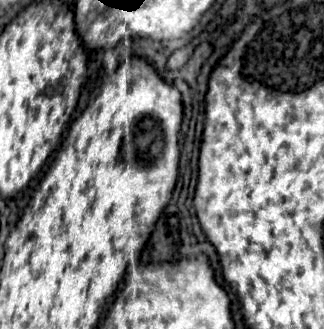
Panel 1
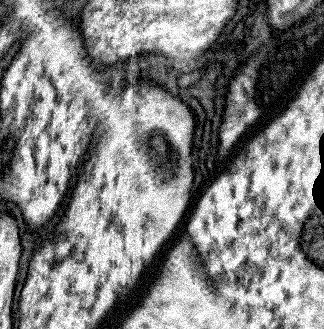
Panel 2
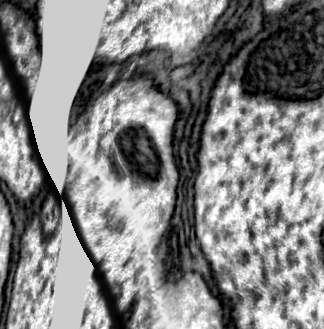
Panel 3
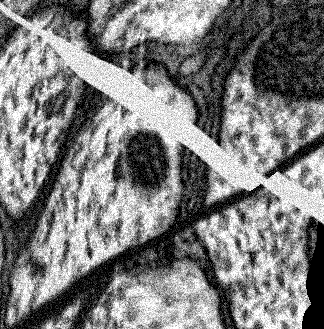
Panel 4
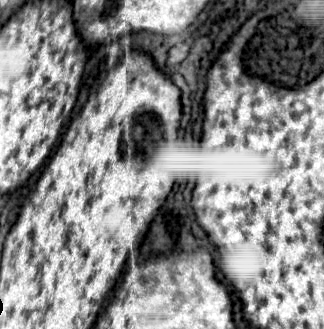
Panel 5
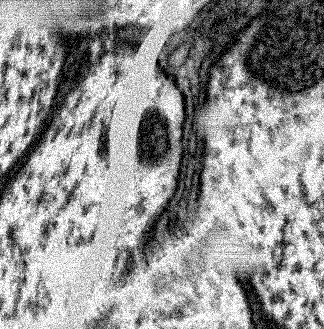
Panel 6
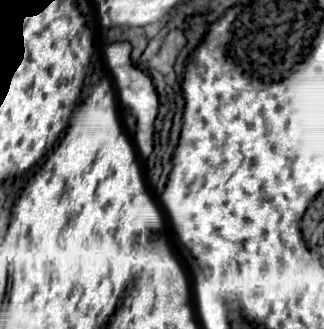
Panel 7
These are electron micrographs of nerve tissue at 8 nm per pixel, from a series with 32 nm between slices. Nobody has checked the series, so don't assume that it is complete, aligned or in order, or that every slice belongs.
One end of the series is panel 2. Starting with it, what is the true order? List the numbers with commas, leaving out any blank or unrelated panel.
2, 3, 4, 1, 5, 6, 7

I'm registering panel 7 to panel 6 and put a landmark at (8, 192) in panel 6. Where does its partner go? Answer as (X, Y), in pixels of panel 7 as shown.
(29, 192)

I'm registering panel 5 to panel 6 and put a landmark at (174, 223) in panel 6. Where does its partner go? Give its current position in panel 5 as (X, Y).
(168, 214)

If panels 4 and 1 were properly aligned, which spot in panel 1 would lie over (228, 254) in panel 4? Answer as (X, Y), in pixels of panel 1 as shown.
(240, 257)

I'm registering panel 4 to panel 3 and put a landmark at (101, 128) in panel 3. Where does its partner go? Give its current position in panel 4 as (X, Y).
(111, 138)

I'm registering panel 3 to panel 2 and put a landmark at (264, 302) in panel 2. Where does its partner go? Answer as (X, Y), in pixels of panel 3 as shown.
(290, 326)

